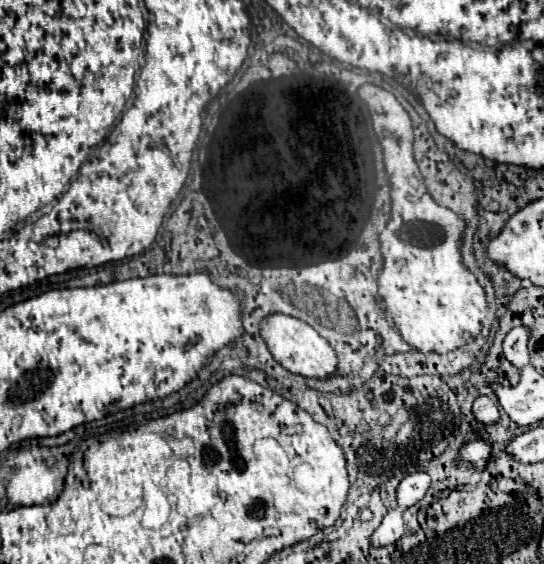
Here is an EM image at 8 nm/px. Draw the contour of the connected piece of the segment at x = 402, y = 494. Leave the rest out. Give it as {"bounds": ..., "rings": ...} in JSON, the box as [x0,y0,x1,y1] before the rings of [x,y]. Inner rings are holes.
{"bounds":[397,472,429,508],"rings":[[[415,472],[409,474],[397,488],[397,502],[399,508],[409,508],[413,506],[417,500],[421,500],[425,496],[425,490],[429,486],[429,476],[425,472]]]}

